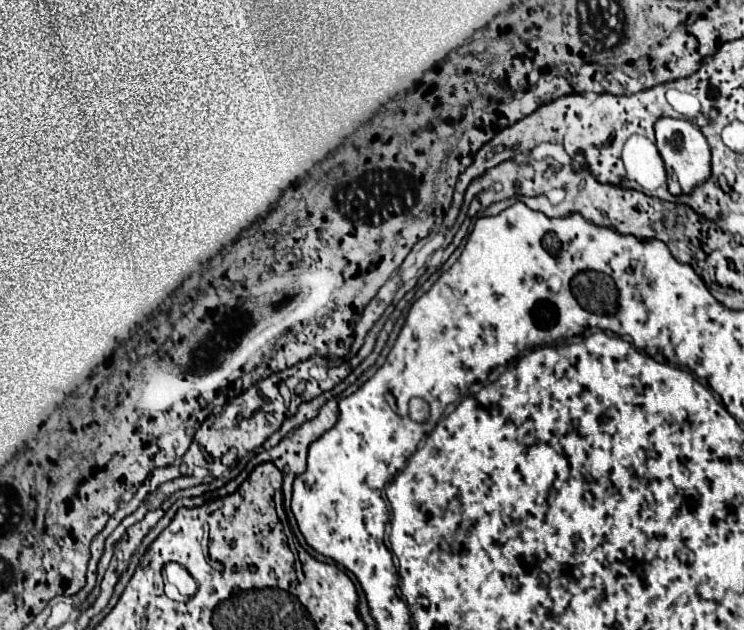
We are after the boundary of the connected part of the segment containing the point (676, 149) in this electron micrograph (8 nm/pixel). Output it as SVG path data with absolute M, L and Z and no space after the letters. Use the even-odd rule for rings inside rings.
M658 118L654 124L656 146L666 164L668 190L676 196L690 194L694 186L702 184L710 176L710 148L700 128L686 118Z

